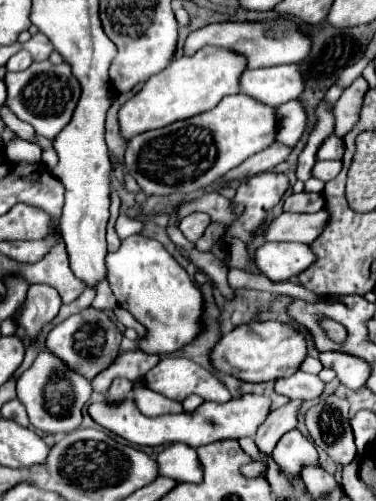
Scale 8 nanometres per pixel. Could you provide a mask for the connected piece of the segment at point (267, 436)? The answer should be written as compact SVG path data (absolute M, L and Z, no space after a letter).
M289 401L285 407L273 411L257 429L255 445L259 447L261 455L269 455L275 447L275 443L281 439L283 433L295 429L297 425L297 409L303 401Z

